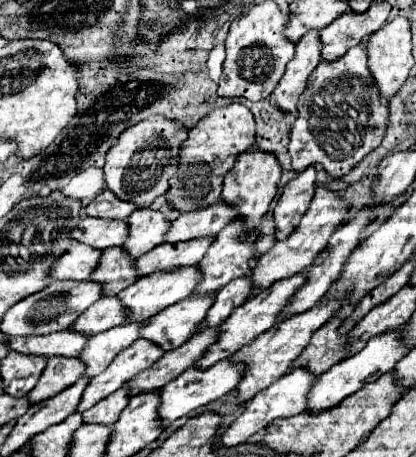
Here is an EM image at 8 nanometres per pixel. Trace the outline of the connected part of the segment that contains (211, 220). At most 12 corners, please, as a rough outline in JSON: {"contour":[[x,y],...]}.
{"contour":[[234,206],[182,212],[164,242],[216,236],[234,216]]}

